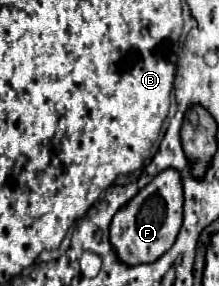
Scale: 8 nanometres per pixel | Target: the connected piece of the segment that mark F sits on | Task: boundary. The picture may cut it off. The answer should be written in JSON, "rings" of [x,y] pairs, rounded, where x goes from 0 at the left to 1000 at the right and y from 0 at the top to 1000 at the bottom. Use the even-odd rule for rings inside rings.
{"rings":[[[799,587],[726,601],[662,657],[644,657],[516,762],[507,853],[571,923],[708,916],[799,846],[836,769],[836,643]]]}

